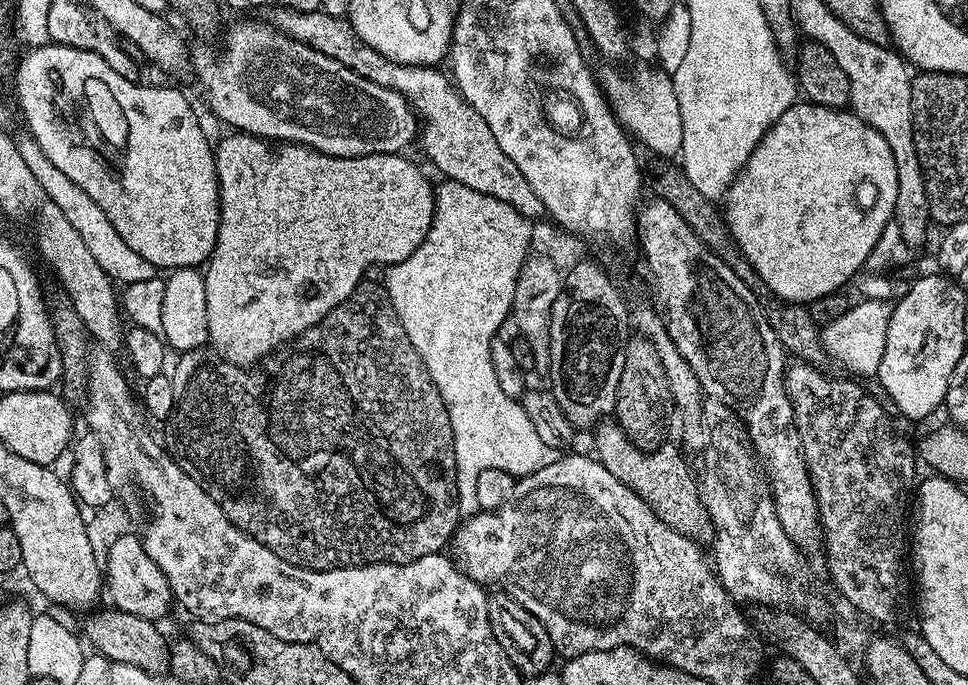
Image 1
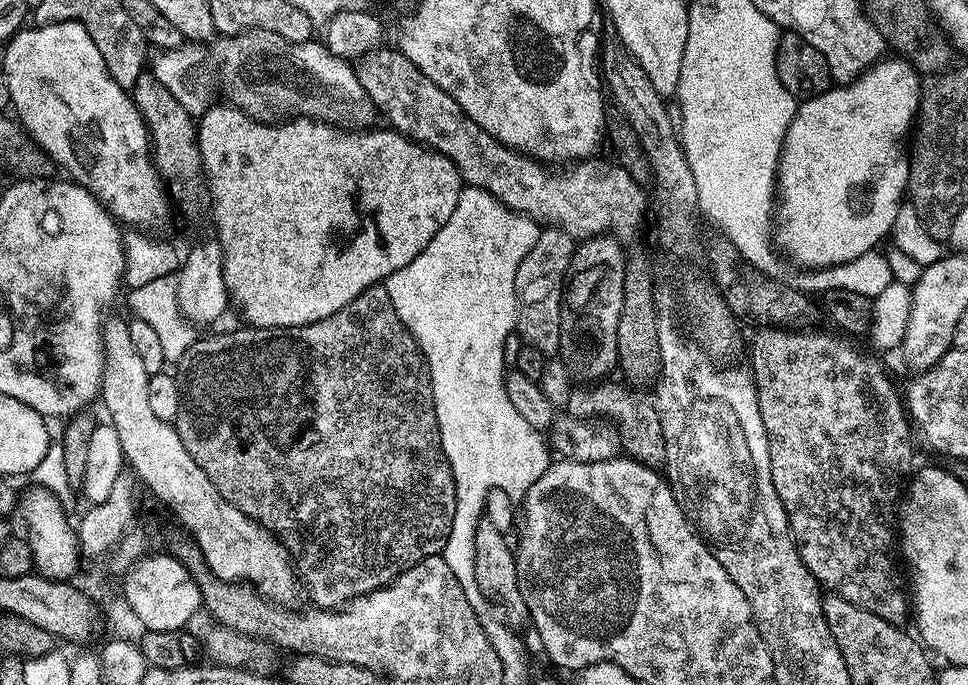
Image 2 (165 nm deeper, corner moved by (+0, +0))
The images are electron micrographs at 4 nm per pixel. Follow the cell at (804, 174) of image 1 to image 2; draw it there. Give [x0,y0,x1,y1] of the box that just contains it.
[774,58,922,270]

